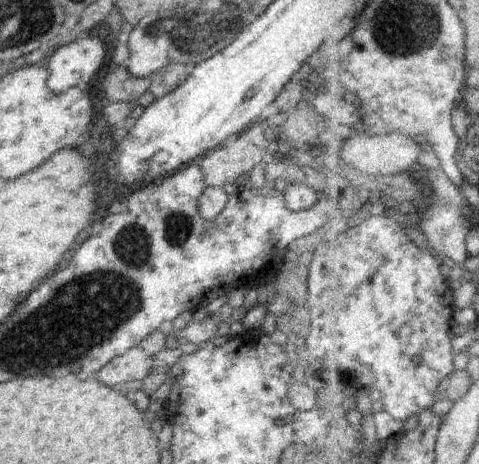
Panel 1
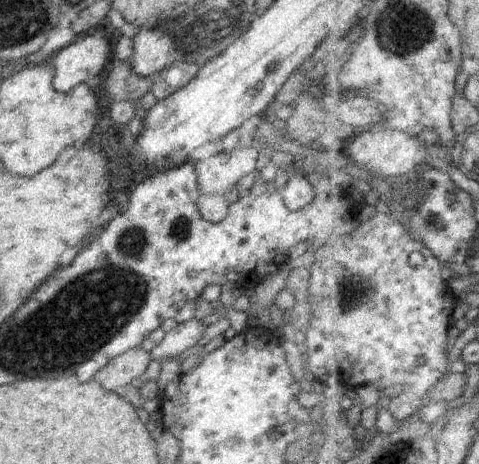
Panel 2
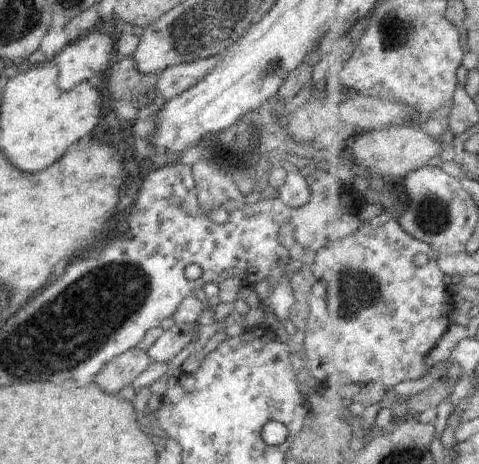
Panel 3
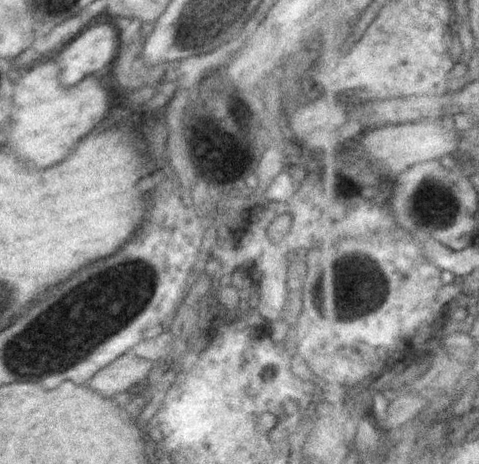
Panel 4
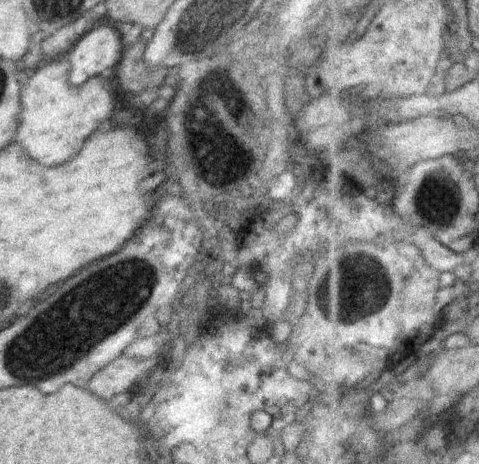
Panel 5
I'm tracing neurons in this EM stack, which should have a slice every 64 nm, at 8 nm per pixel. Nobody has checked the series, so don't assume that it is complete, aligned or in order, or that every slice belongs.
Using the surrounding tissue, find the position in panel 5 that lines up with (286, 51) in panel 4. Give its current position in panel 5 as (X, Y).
(290, 49)

